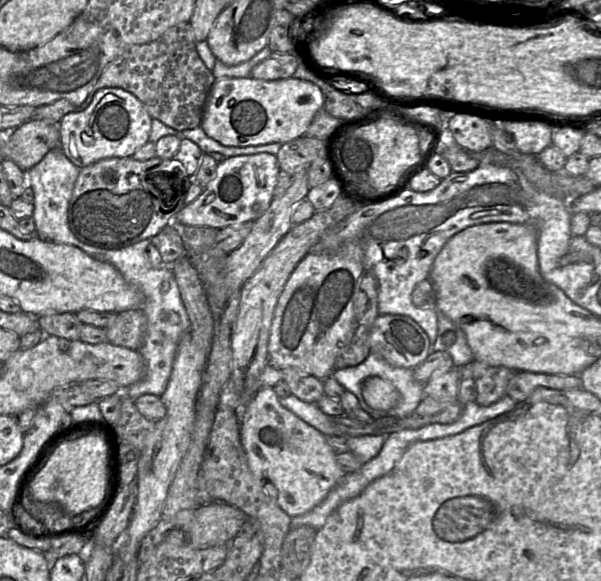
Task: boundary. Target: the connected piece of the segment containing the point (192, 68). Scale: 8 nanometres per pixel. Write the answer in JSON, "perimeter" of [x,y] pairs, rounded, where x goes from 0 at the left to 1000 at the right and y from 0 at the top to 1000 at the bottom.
{"perimeter":[[[298,40],[263,69],[206,86],[170,124],[145,167],[173,151],[201,151],[230,169],[253,205],[303,227],[333,217],[339,181],[358,141],[326,88],[319,48]]]}

